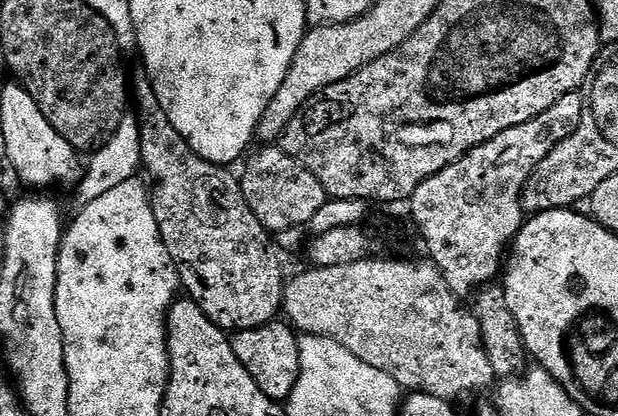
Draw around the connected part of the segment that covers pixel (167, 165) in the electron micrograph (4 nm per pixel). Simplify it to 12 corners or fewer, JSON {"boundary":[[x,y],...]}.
{"boundary":[[132,71],[141,164],[184,293],[226,332],[282,313],[287,273],[232,169]]}

